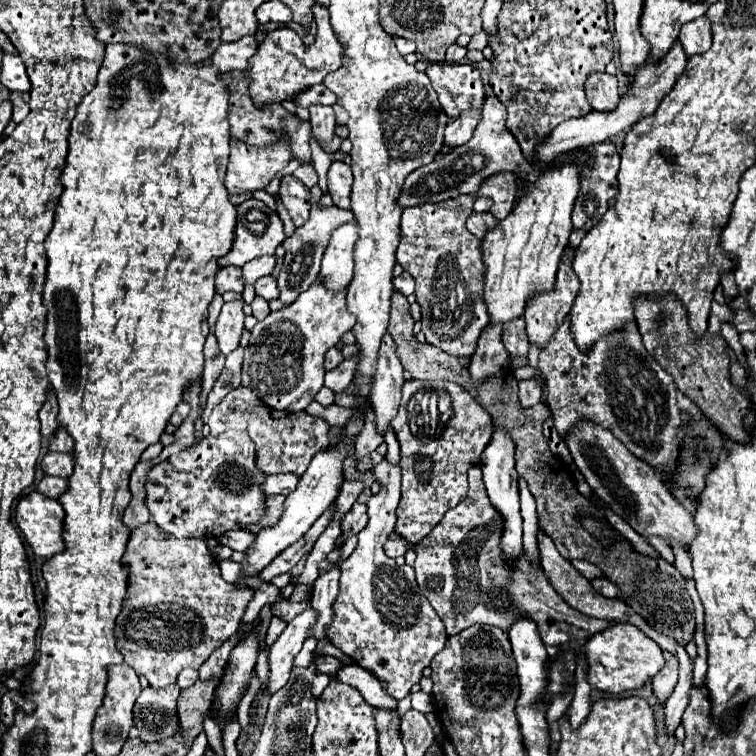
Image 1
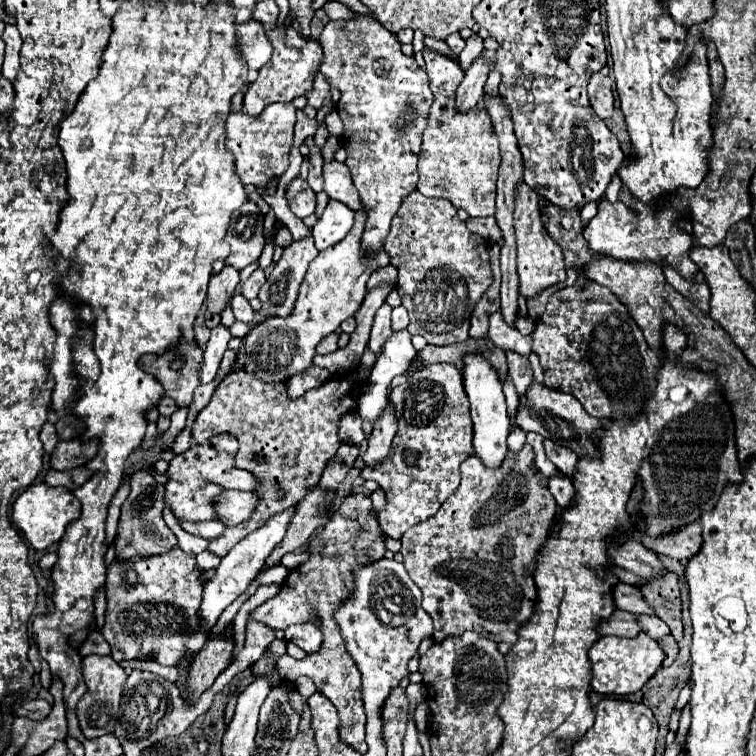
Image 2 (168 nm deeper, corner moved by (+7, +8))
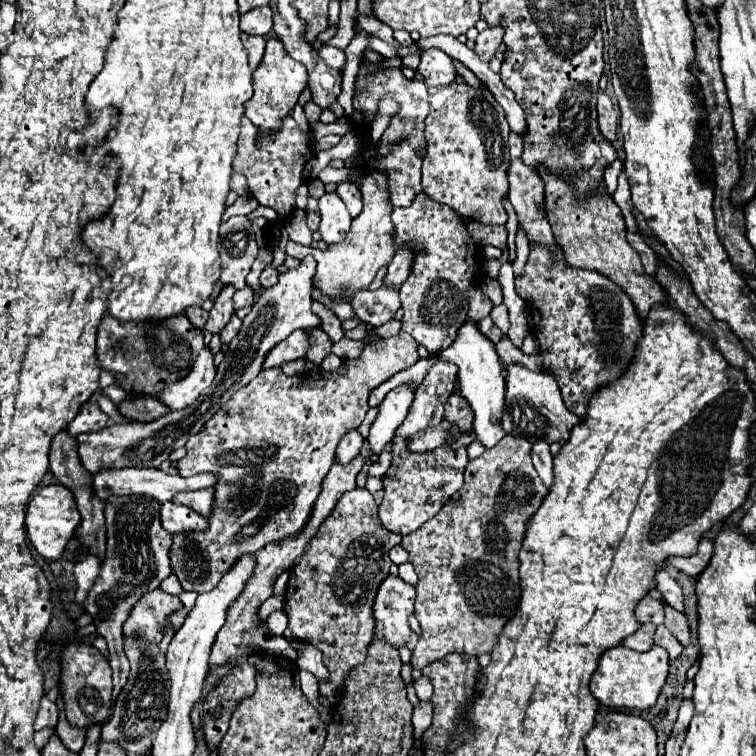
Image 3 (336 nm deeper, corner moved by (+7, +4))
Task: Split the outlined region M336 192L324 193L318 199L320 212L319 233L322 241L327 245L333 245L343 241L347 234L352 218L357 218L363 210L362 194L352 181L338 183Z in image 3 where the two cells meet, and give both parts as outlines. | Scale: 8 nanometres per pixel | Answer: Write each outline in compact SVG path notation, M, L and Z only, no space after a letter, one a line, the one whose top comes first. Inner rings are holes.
M353 180L350 182L342 181L338 184L336 189L337 195L345 203L345 206L347 206L351 217L357 218L361 210L363 210L362 194L358 184L355 184Z
M324 193L318 199L320 212L319 233L322 241L327 245L333 245L343 241L351 225L352 217L342 199L334 193Z

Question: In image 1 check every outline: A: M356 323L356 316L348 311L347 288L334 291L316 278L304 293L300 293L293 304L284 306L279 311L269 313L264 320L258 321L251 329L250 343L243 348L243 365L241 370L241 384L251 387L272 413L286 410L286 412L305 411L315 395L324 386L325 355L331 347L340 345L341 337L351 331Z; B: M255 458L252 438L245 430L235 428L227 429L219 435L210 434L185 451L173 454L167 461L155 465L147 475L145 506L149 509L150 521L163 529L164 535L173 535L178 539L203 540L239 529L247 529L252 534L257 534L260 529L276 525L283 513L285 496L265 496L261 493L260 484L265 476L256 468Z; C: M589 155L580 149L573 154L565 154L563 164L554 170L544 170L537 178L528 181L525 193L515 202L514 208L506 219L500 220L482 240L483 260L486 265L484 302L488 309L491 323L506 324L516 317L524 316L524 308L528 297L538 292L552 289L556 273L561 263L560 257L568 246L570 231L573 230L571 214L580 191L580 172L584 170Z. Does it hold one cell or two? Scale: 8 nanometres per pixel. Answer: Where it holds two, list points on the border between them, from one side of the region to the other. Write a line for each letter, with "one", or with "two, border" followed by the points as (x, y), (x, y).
A: one
B: two, border (265, 496), (262, 514), (246, 528)
C: one

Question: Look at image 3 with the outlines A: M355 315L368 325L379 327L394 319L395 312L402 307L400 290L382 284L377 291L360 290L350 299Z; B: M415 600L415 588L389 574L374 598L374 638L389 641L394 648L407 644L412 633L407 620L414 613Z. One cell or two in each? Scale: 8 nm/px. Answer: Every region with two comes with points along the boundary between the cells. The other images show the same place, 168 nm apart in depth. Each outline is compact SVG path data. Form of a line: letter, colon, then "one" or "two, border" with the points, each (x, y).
A: one
B: one

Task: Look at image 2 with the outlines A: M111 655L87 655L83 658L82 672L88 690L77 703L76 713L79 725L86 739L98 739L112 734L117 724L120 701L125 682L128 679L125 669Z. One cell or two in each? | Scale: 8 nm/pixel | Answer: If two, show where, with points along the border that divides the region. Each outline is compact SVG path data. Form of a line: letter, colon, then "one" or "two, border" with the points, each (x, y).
A: one

